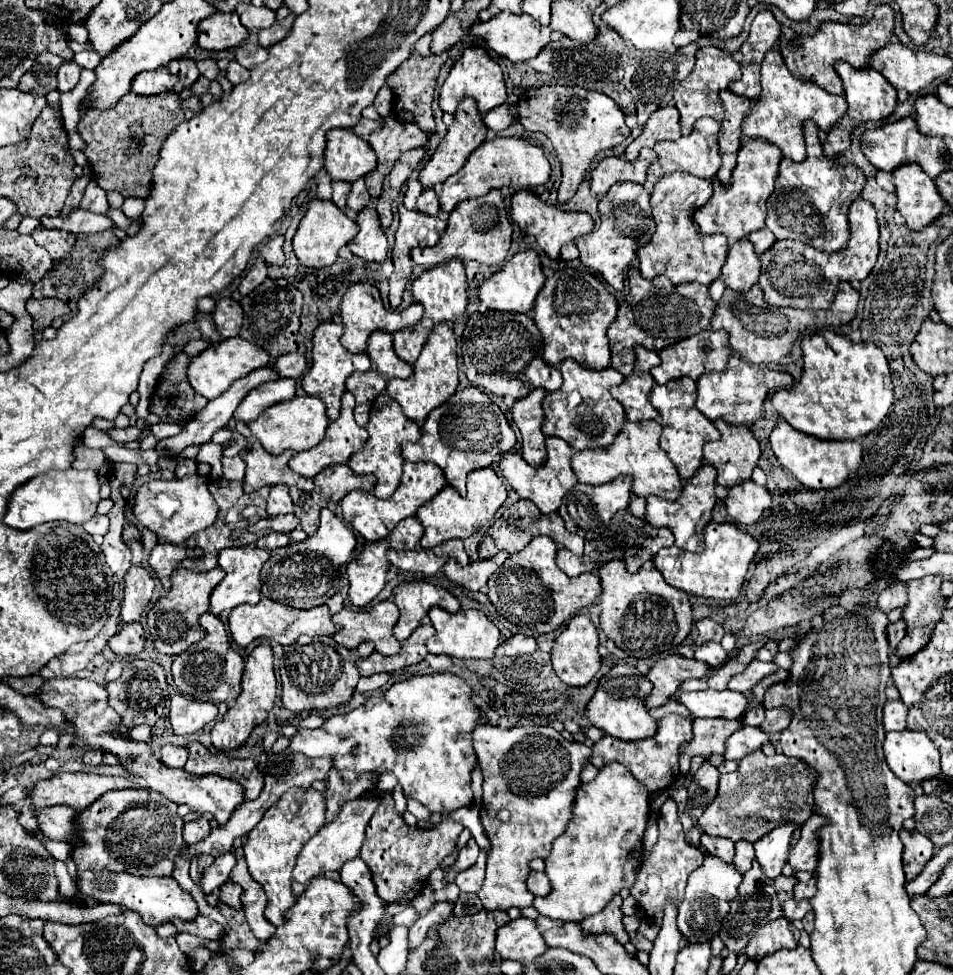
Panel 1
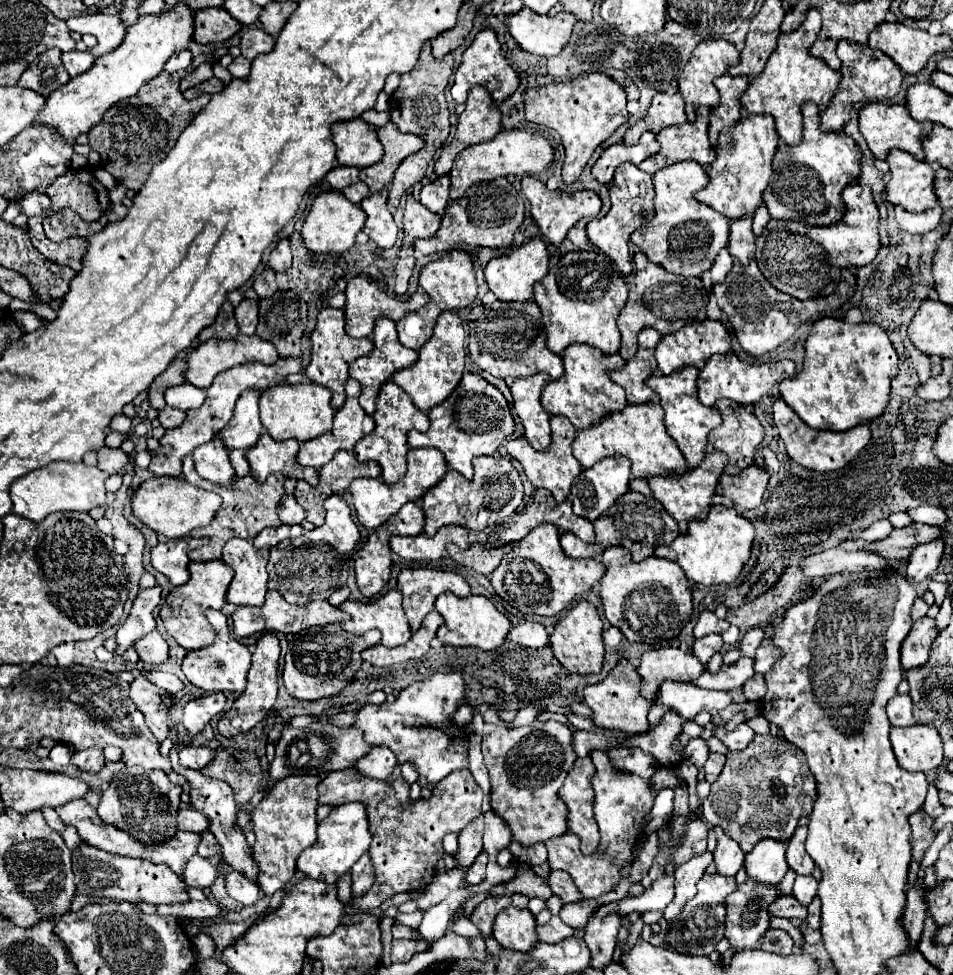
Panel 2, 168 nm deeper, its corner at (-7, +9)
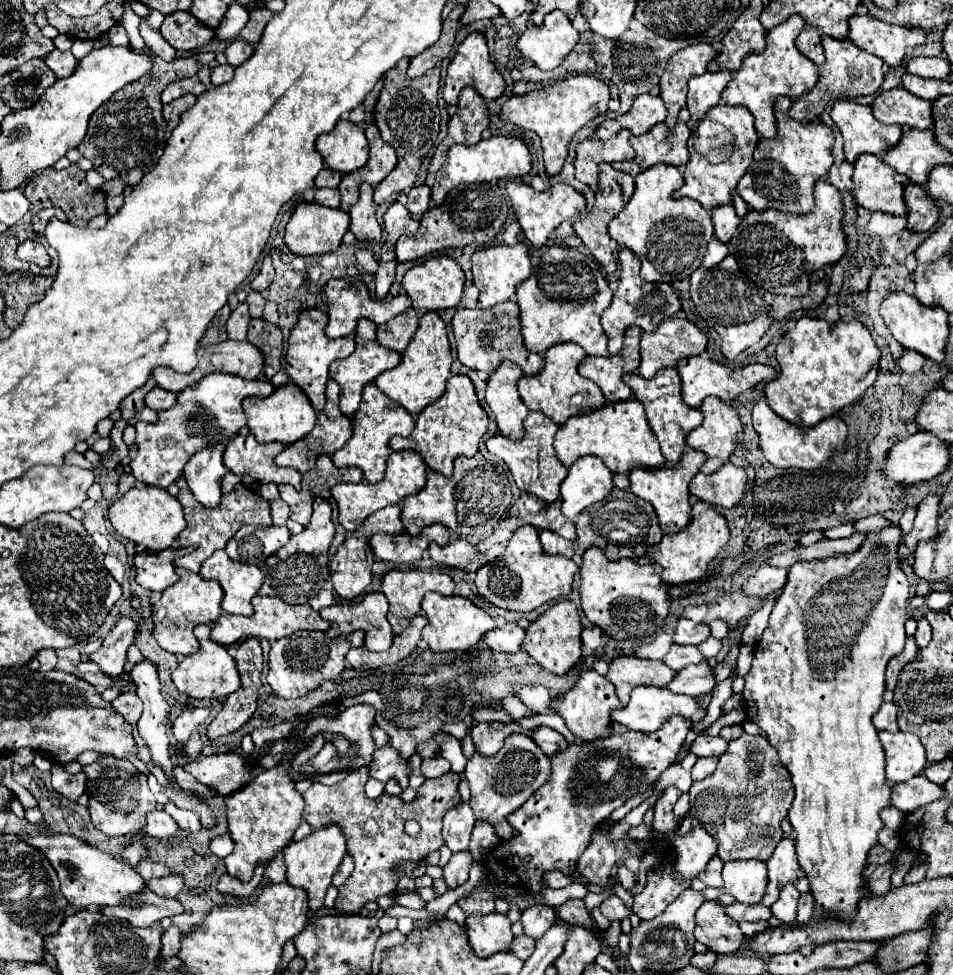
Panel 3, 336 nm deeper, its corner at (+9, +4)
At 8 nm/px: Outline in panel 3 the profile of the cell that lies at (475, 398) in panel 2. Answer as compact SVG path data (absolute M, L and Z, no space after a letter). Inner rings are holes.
M452 375L446 383L446 393L418 415L412 435L410 437L392 437L390 449L392 451L412 449L424 457L426 465L432 471L452 477L454 459L458 455L474 457L478 453L480 439L484 437L486 431L488 431L488 415L478 401L472 381L468 379L468 375Z

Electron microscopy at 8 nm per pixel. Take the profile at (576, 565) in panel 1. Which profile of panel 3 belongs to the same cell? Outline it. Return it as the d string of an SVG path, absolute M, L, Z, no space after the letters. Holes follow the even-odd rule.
M614 487L604 501L590 505L588 509L584 509L584 513L580 513L578 539L572 543L572 547L570 547L570 541L566 541L564 537L560 537L552 531L542 531L540 543L548 555L564 555L568 559L574 559L576 555L582 555L588 547L600 547L600 549L604 549L608 559L618 561L618 559L626 559L626 557L628 559L642 557L648 551L648 547L654 547L662 541L662 535L664 533L658 525L654 507L648 501L636 497L634 493L620 491Z

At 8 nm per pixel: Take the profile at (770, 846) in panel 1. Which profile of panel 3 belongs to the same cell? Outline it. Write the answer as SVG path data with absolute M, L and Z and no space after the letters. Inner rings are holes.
M728 861L722 869L724 889L740 903L760 903L766 883L768 869L764 861Z

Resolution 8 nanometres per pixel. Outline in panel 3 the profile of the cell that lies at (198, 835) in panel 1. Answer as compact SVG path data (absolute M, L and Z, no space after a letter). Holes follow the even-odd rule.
M152 811L152 813L148 813L148 819L146 819L148 823L146 823L146 833L150 835L150 837L154 837L154 839L170 839L170 837L174 837L176 833L178 833L178 825L176 825L176 821L166 813L166 811Z

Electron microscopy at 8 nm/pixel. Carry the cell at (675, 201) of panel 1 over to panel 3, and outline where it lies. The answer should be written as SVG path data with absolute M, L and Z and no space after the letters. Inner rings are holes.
M654 165L636 177L636 189L628 205L608 225L610 237L628 247L642 261L644 281L678 281L690 277L704 259L706 245L714 235L710 213L696 201L676 201L672 195L684 185L684 177L674 165Z

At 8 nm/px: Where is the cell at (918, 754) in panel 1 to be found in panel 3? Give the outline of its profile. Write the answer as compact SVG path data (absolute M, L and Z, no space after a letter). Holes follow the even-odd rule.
M878 733L886 753L886 781L890 785L904 783L926 769L926 749L914 733Z

